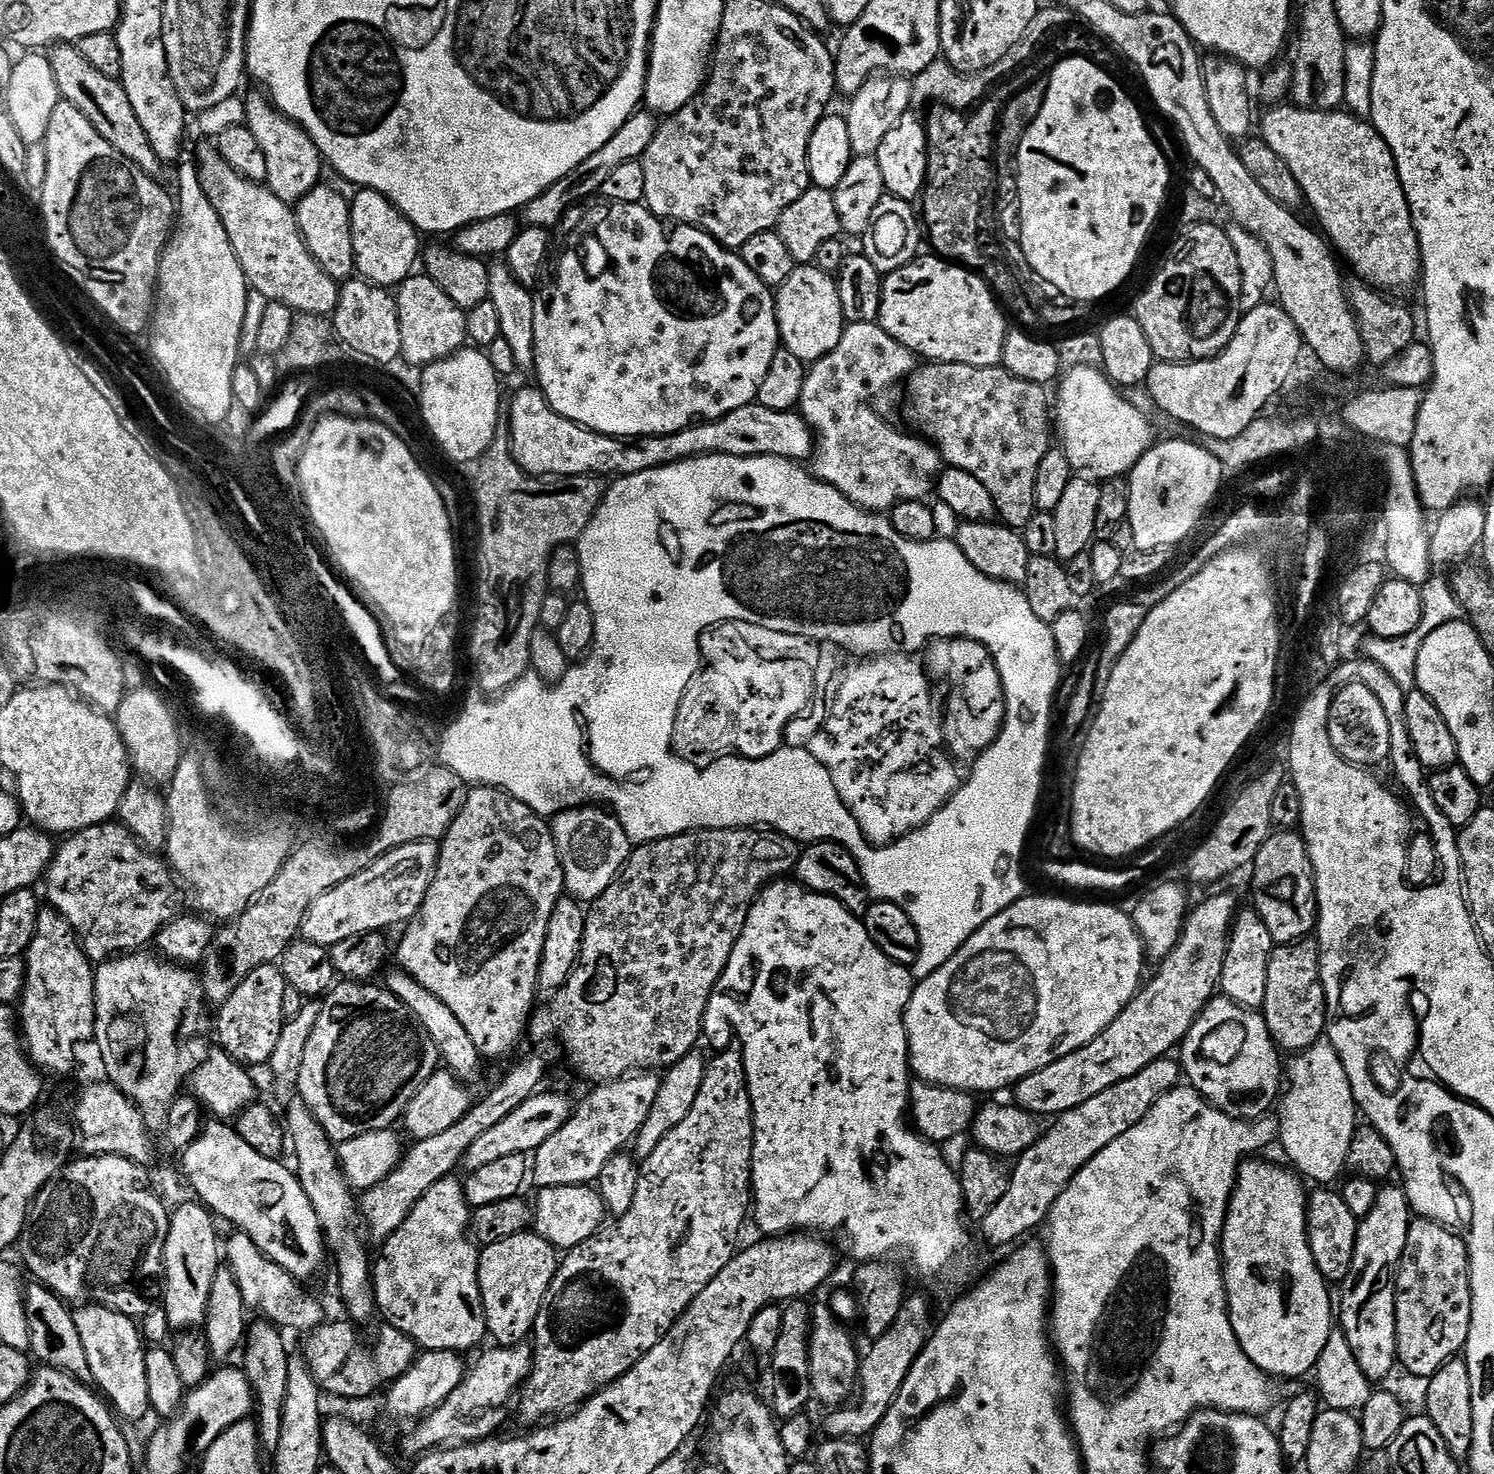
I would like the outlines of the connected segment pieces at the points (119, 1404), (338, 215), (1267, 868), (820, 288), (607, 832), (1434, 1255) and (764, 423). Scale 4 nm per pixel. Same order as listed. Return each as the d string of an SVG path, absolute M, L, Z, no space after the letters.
M101 1304L77 1307L74 1315L82 1346L86 1346L86 1362L91 1379L96 1379L95 1387L103 1393L107 1403L128 1420L140 1420L144 1415L149 1415L152 1403L144 1361L146 1344L137 1321L133 1317L115 1312L112 1308L104 1308Z
M317 186L301 198L295 205L296 221L302 230L302 238L314 254L318 266L330 274L338 282L353 279L356 272L356 259L354 258L354 234L350 234L350 210L352 209L349 197L335 192L332 188Z
M1280 832L1269 835L1268 839L1257 852L1254 861L1256 873L1252 876L1252 892L1256 895L1254 911L1266 922L1266 930L1270 930L1273 945L1292 946L1303 936L1311 937L1316 927L1316 877L1312 875L1312 863L1308 857L1308 845L1303 835L1292 832Z
M798 266L792 271L790 278L786 278L784 285L775 289L774 295L780 342L783 347L790 350L790 354L794 354L794 358L805 362L815 362L821 360L826 354L830 354L834 346L838 346L846 321L842 314L842 302L838 298L835 279L829 273L818 270L815 266Z
M592 806L560 812L551 819L550 827L563 868L565 891L586 904L595 903L616 882L631 856L632 843L624 828L616 817Z
M1423 1218L1413 1219L1410 1230L1406 1234L1406 1250L1402 1250L1400 1267L1396 1269L1396 1358L1397 1361L1411 1374L1431 1378L1435 1372L1442 1370L1446 1362L1457 1359L1463 1353L1464 1347L1468 1345L1470 1334L1470 1318L1472 1317L1472 1279L1470 1278L1470 1261L1468 1261L1468 1247L1464 1245L1463 1236L1457 1234L1453 1229L1437 1224L1434 1220Z
M535 387L524 388L512 400L512 456L520 464L521 470L537 478L575 478L578 476L594 476L619 478L633 476L651 468L661 468L667 464L677 464L683 460L694 460L697 456L777 456L783 460L804 462L813 455L814 433L799 411L779 412L766 410L766 406L755 402L742 406L730 414L721 416L719 420L697 423L695 426L683 428L669 436L641 436L631 442L615 436L603 436L583 428L580 424L562 418L550 406L544 393Z

